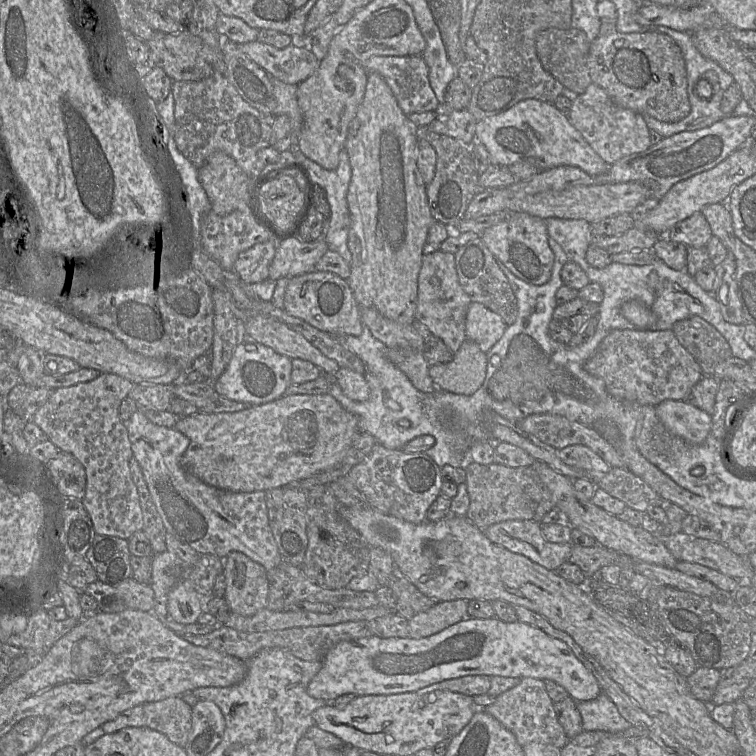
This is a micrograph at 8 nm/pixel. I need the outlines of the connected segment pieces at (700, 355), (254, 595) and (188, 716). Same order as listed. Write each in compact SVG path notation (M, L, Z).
M699 316L677 321L671 329L699 364L717 365L733 356L723 335Z
M232 551L223 560L225 600L231 612L252 616L266 608L269 583L267 570L244 553Z
M181 696L143 704L144 726L161 732L173 743L185 748L192 728L192 707Z

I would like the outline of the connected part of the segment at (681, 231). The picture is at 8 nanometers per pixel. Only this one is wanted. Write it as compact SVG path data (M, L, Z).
M698 211L674 225L666 236L688 247L704 247L713 234L707 219L701 211Z

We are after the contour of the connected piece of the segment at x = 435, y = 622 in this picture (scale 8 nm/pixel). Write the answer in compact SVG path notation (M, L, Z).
M464 599L438 601L428 610L416 614L409 620L409 637L429 637L462 621L468 616L468 602Z

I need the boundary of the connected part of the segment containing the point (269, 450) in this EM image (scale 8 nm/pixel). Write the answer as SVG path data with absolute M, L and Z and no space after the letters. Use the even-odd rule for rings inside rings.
M294 394L282 396L274 401L253 405L236 412L222 413L201 413L197 412L191 416L179 417L174 428L190 440L189 445L180 459L181 467L191 475L211 486L229 490L233 492L254 492L267 491L272 488L278 488L290 483L297 483L299 480L310 477L311 475L326 470L338 463L350 447L355 435L358 433L358 418L354 414L345 410L341 404L330 394L305 395Z

